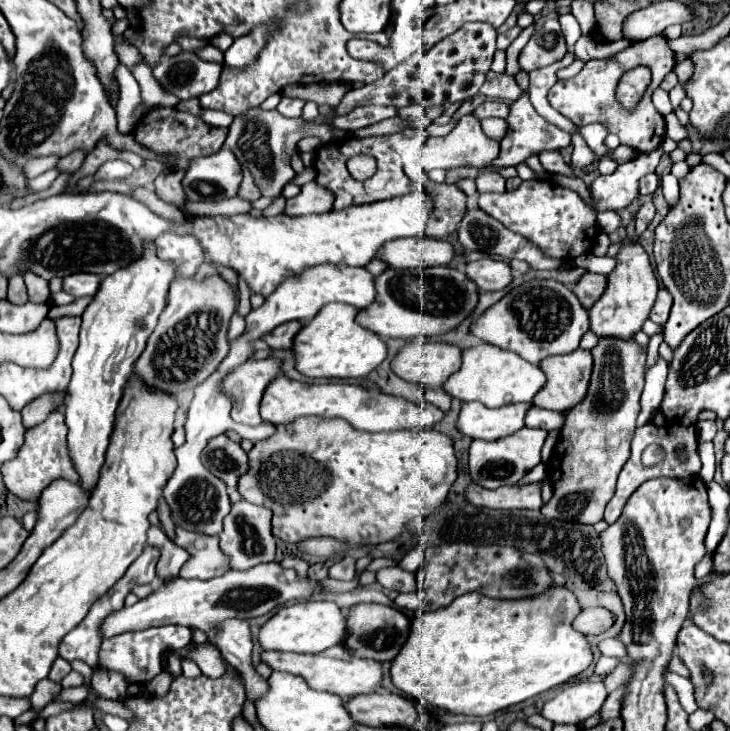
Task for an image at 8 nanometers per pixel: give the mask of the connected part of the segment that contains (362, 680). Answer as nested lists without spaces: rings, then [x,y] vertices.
[[[341,644],[333,646],[333,648],[327,648],[325,652],[319,652],[319,654],[263,652],[261,662],[265,662],[271,670],[303,676],[303,680],[307,680],[309,688],[315,688],[315,690],[321,690],[321,692],[331,692],[331,694],[337,694],[341,698],[369,694],[381,684],[381,664],[375,662],[375,660],[357,658],[345,646],[341,648]]]

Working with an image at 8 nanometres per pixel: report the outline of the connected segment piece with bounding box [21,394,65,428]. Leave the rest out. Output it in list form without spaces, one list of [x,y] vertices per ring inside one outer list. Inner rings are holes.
[[[45,394],[37,400],[33,400],[31,404],[27,404],[23,410],[21,410],[21,416],[23,416],[23,426],[25,428],[33,428],[37,424],[41,424],[51,410],[55,410],[59,404],[65,402],[65,394]]]

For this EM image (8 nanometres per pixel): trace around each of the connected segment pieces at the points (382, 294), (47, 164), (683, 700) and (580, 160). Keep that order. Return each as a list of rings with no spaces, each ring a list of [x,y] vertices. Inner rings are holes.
[[[435,266],[425,270],[387,268],[375,276],[377,300],[359,310],[359,326],[389,338],[431,338],[453,330],[477,304],[477,286],[459,270]]]
[[[47,156],[47,158],[35,158],[35,160],[29,160],[25,166],[23,166],[23,174],[27,176],[27,180],[31,180],[31,178],[35,178],[35,176],[39,176],[39,174],[43,174],[43,172],[47,172],[49,168],[53,168],[55,164],[57,164],[57,156]]]
[[[668,670],[665,673],[665,682],[677,692],[681,706],[688,714],[698,708],[693,695],[693,686],[688,679]]]
[[[573,134],[573,168],[583,168],[589,162],[595,160],[595,154],[591,152],[591,148],[587,146],[587,142],[581,138],[581,134]]]

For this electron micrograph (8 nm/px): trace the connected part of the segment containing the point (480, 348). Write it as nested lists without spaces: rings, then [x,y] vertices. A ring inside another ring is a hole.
[[[485,342],[477,344],[477,346],[471,346],[471,348],[463,348],[459,372],[451,374],[443,382],[443,390],[451,398],[459,398],[461,402],[477,400],[477,402],[485,404],[487,408],[531,402],[533,396],[543,386],[545,386],[545,374],[539,370],[539,366],[519,358],[511,350],[503,350],[503,348],[485,344]]]

